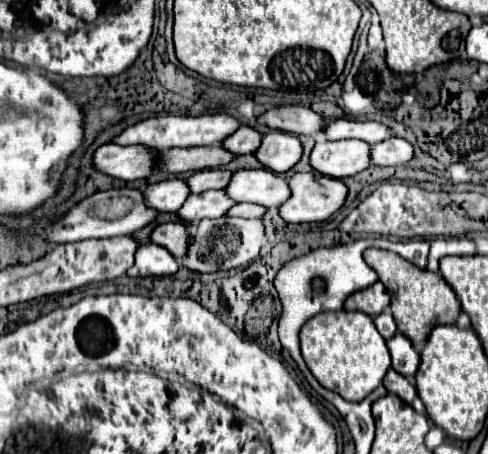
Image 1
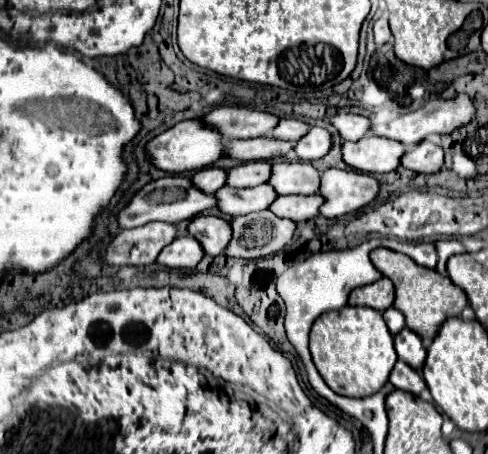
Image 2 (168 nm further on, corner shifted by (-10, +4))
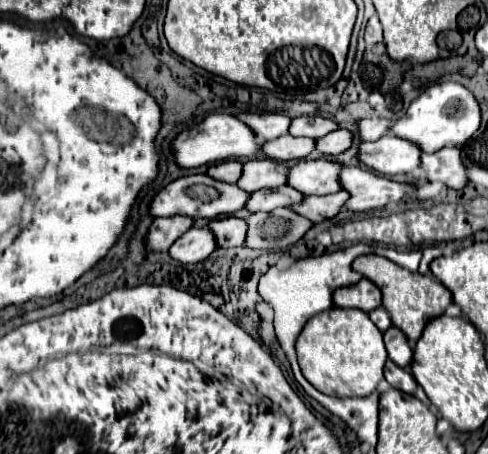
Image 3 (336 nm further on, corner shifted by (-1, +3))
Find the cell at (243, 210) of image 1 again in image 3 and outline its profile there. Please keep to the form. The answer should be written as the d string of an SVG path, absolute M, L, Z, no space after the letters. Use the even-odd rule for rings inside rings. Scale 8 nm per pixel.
M345 192L327 194L327 196L305 196L301 202L293 204L291 210L299 216L309 218L313 224L317 224L317 222L333 218L337 212L341 212L345 200L347 200Z

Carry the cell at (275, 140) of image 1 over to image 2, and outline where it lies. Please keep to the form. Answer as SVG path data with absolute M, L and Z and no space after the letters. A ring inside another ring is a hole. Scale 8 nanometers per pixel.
M312 127L308 135L296 143L294 153L300 161L314 161L328 155L330 149L332 149L332 133L324 127Z

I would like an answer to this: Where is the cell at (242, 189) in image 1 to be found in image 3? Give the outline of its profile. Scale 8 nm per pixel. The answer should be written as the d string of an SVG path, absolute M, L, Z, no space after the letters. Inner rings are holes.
M299 160L287 172L287 184L301 194L333 194L339 192L337 176L341 166L327 160Z

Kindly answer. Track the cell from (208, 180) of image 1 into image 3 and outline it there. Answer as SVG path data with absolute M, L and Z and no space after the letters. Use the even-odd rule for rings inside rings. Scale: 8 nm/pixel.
M247 160L243 162L243 172L237 180L237 186L245 192L255 192L261 188L277 188L285 184L287 164L279 160Z

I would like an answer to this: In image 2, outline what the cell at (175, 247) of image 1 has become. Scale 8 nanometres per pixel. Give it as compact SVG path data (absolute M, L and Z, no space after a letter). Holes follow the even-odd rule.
M202 215L190 223L188 233L202 243L206 255L216 257L224 253L224 249L228 247L228 241L232 239L232 225L230 221L222 217L204 217Z

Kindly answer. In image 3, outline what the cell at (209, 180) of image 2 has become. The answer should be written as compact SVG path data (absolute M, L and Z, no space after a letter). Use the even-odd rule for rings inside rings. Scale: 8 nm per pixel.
M223 160L209 166L207 170L207 176L211 176L217 182L227 182L227 184L235 184L239 174L241 174L241 162L237 160Z

